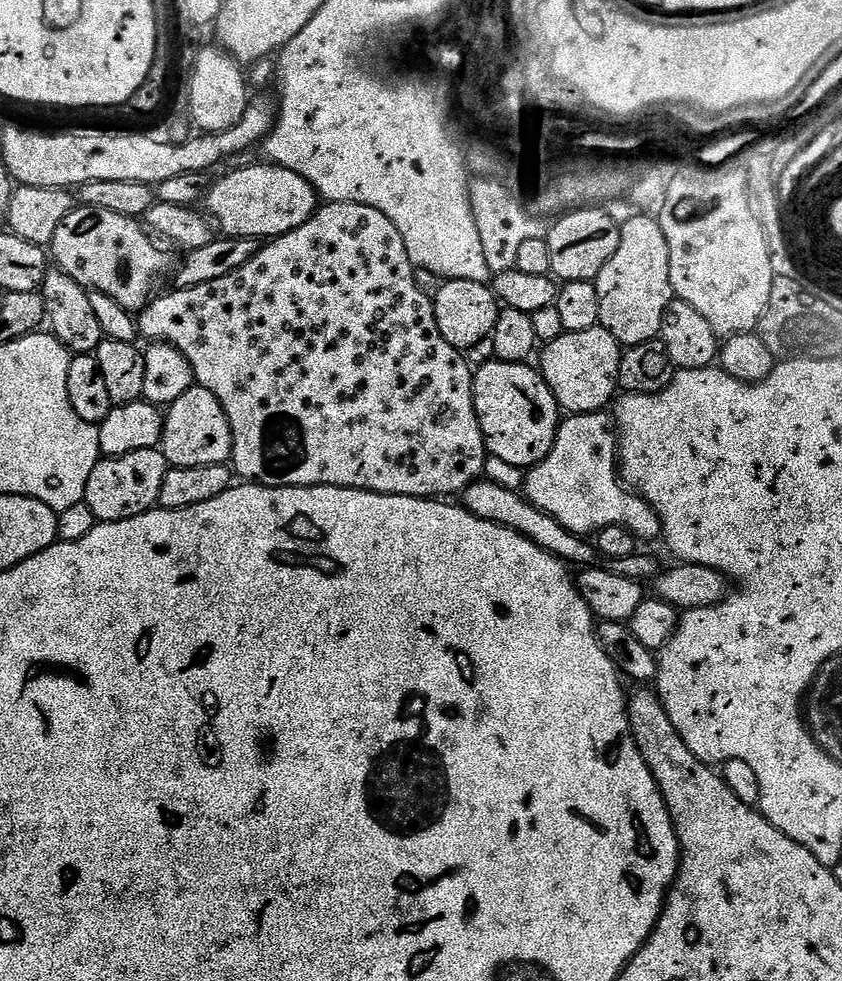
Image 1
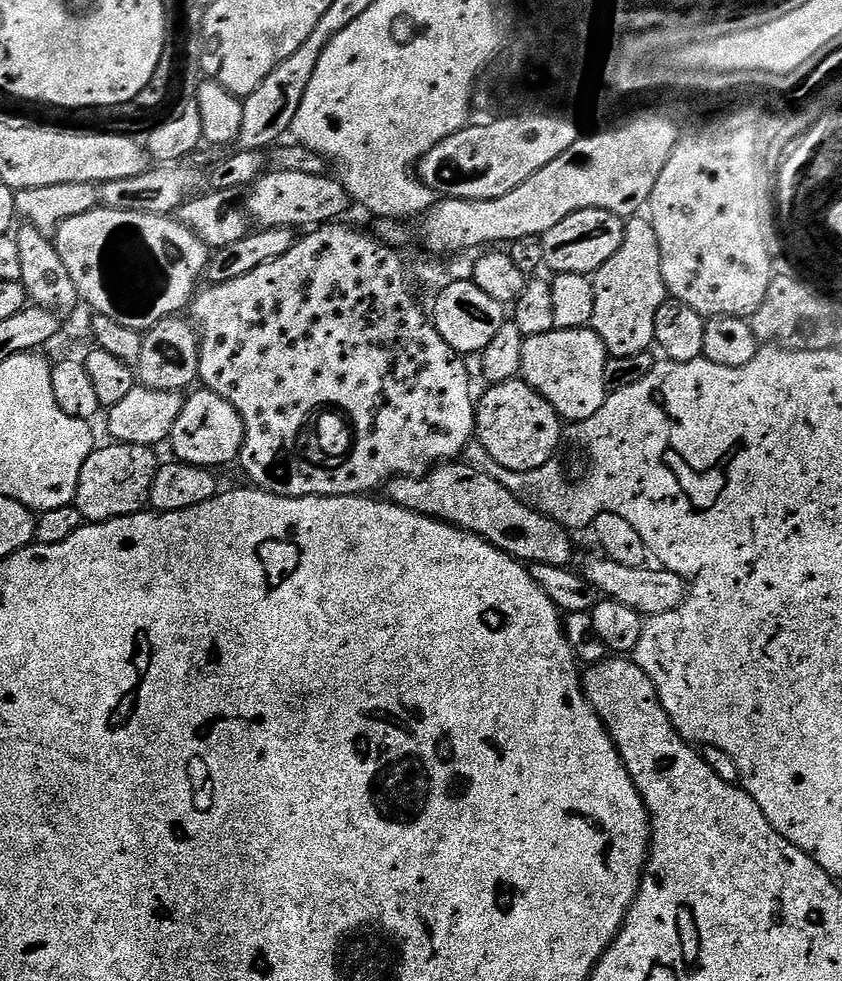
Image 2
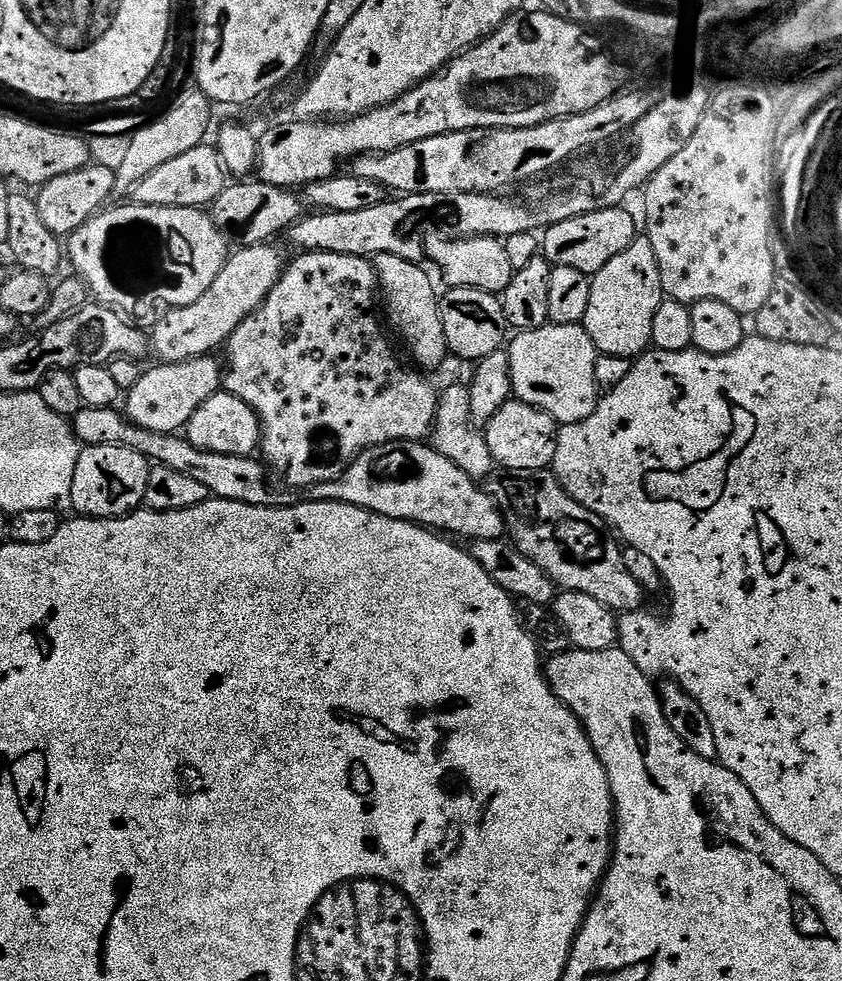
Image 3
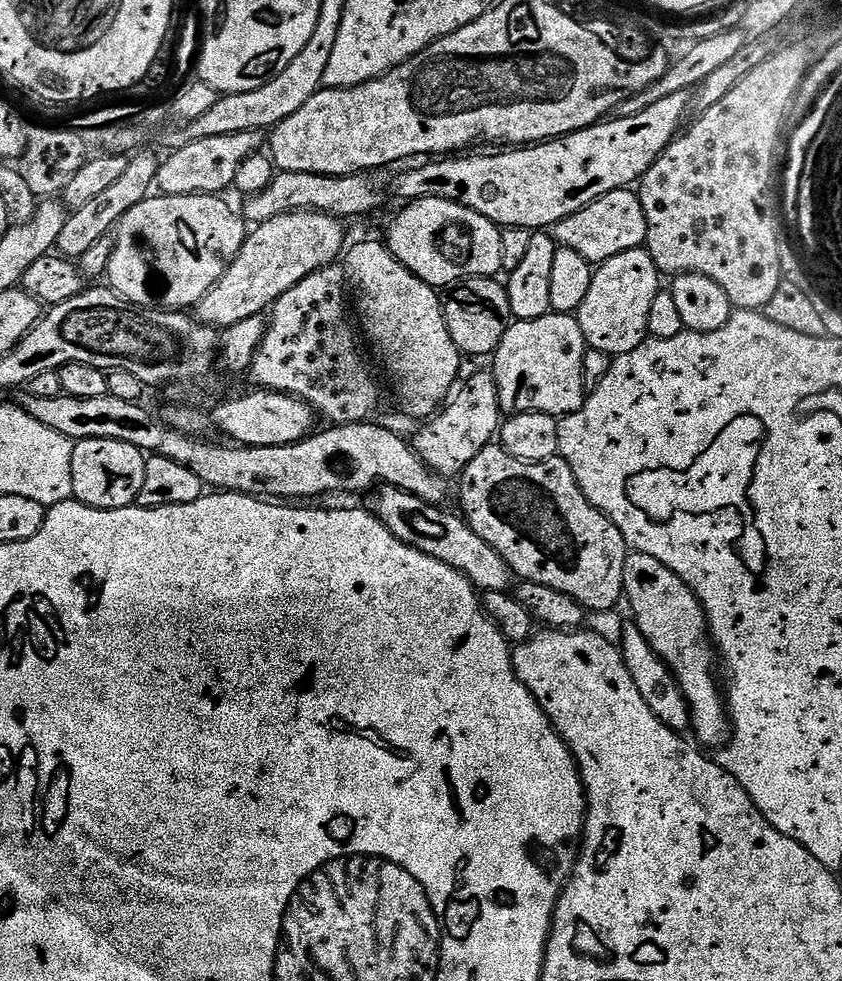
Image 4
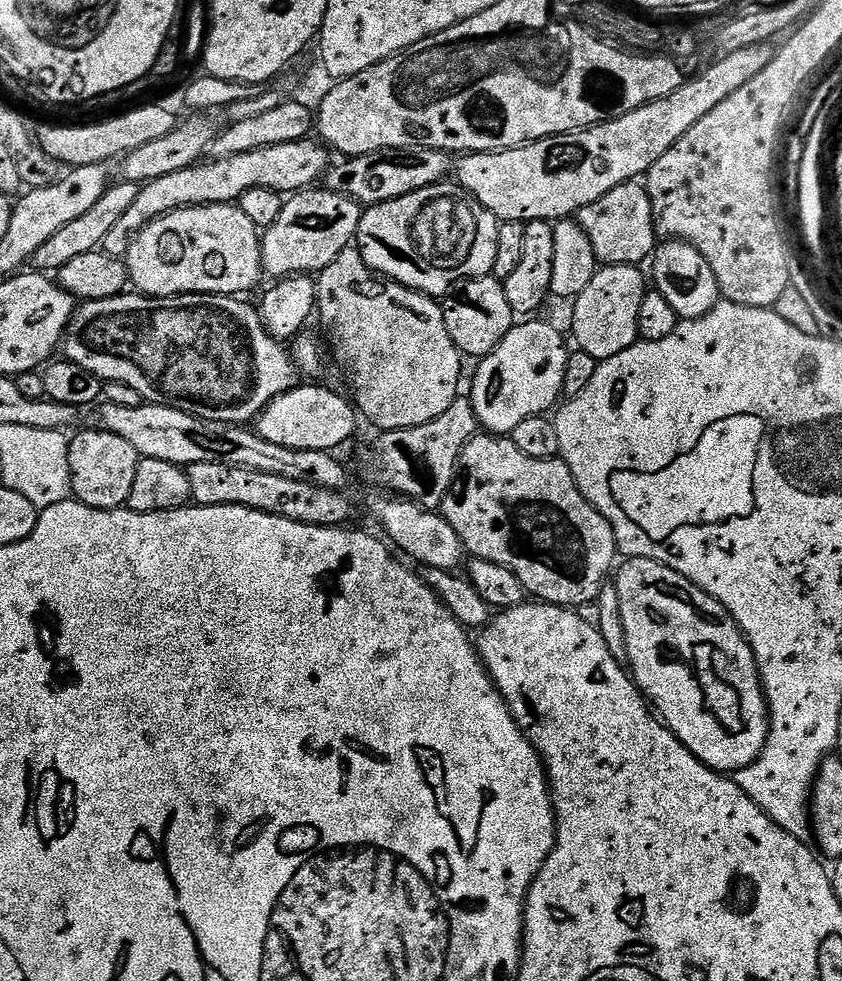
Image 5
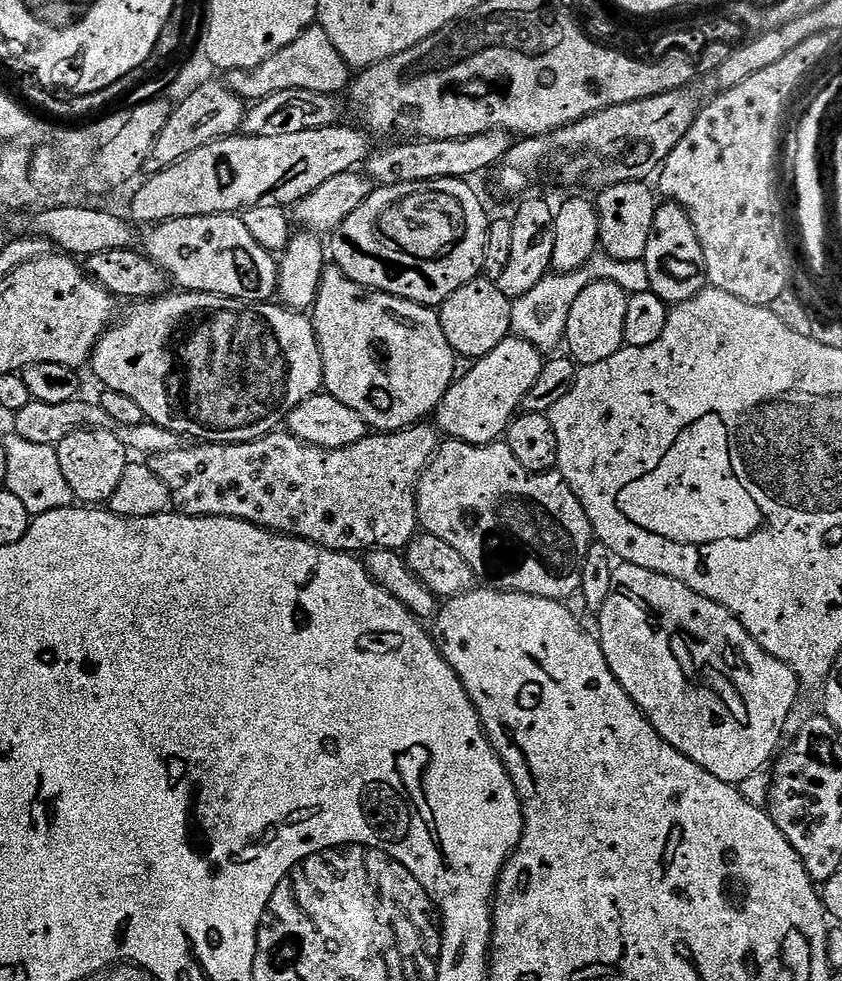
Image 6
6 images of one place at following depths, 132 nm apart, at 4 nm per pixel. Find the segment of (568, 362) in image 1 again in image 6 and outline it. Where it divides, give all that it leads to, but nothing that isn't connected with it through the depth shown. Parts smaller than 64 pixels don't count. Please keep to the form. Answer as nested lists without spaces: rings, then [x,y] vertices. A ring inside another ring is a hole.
[[[519,338],[503,340],[497,348],[490,350],[488,356],[475,361],[465,376],[463,373],[448,387],[448,393],[434,413],[439,431],[445,437],[467,444],[497,443],[521,411],[520,403],[533,395],[538,376],[544,370],[544,362],[541,349],[530,341]]]

